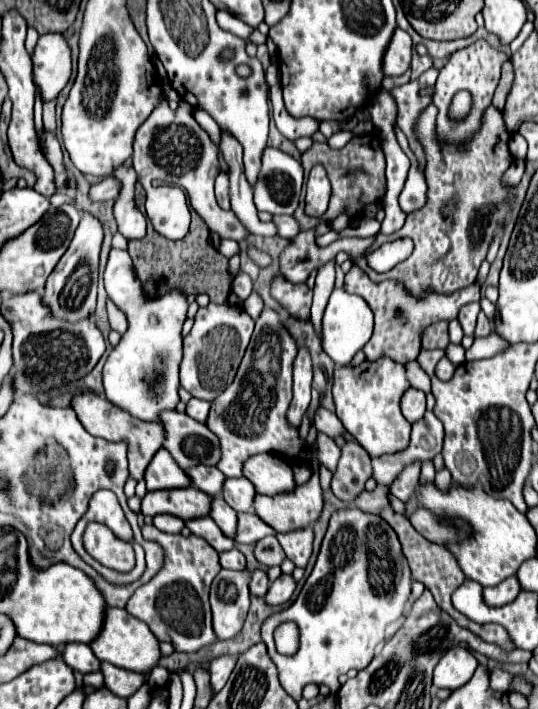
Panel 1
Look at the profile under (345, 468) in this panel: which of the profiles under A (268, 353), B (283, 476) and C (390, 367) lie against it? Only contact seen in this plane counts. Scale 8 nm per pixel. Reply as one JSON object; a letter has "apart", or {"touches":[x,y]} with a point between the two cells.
{"A":{"touches":[338,460]},"B":"apart","C":{"touches":[365,449]}}

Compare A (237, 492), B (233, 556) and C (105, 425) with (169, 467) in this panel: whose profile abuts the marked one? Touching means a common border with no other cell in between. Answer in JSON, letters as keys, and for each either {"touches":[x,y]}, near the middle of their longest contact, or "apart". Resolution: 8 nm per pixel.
{"A":"apart","B":"apart","C":{"touches":[149,462]}}

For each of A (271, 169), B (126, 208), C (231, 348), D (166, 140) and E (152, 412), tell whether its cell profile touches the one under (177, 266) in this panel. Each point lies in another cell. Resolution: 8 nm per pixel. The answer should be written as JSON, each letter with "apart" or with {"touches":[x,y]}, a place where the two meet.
{"A":"apart","B":{"touches":[138,239]},"C":{"touches":[218,303]},"D":{"touches":[203,220]},"E":{"touches":[143,284]}}

